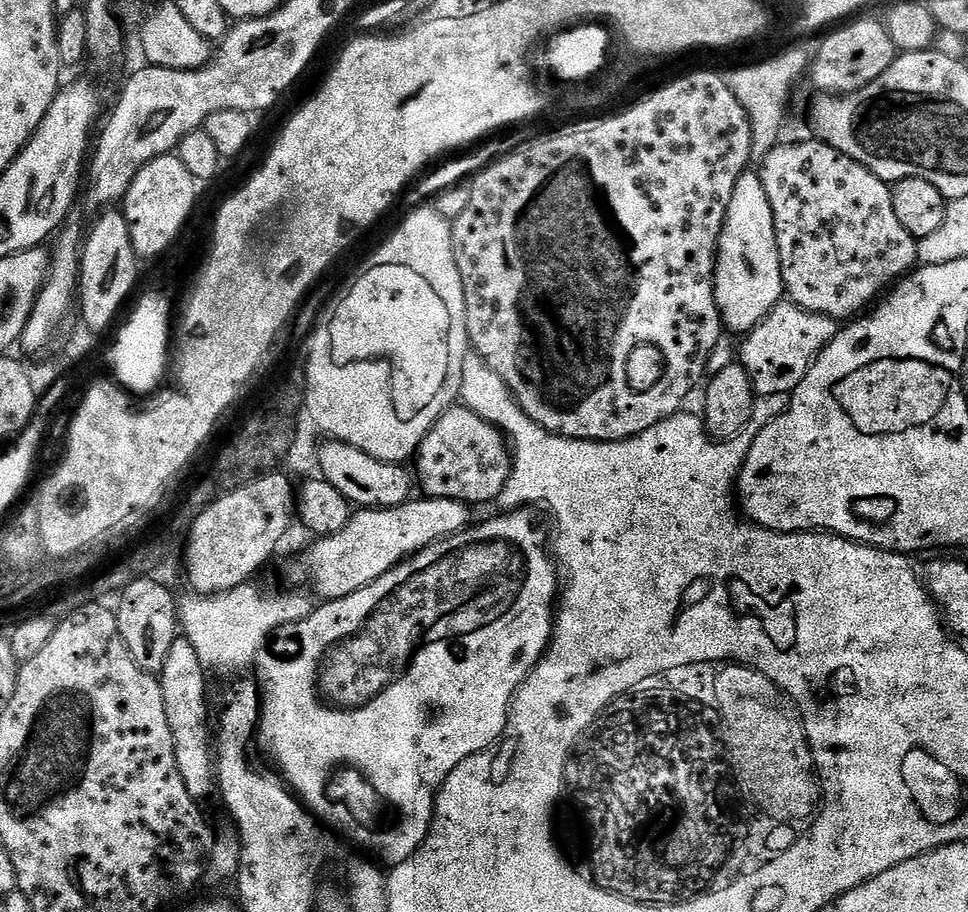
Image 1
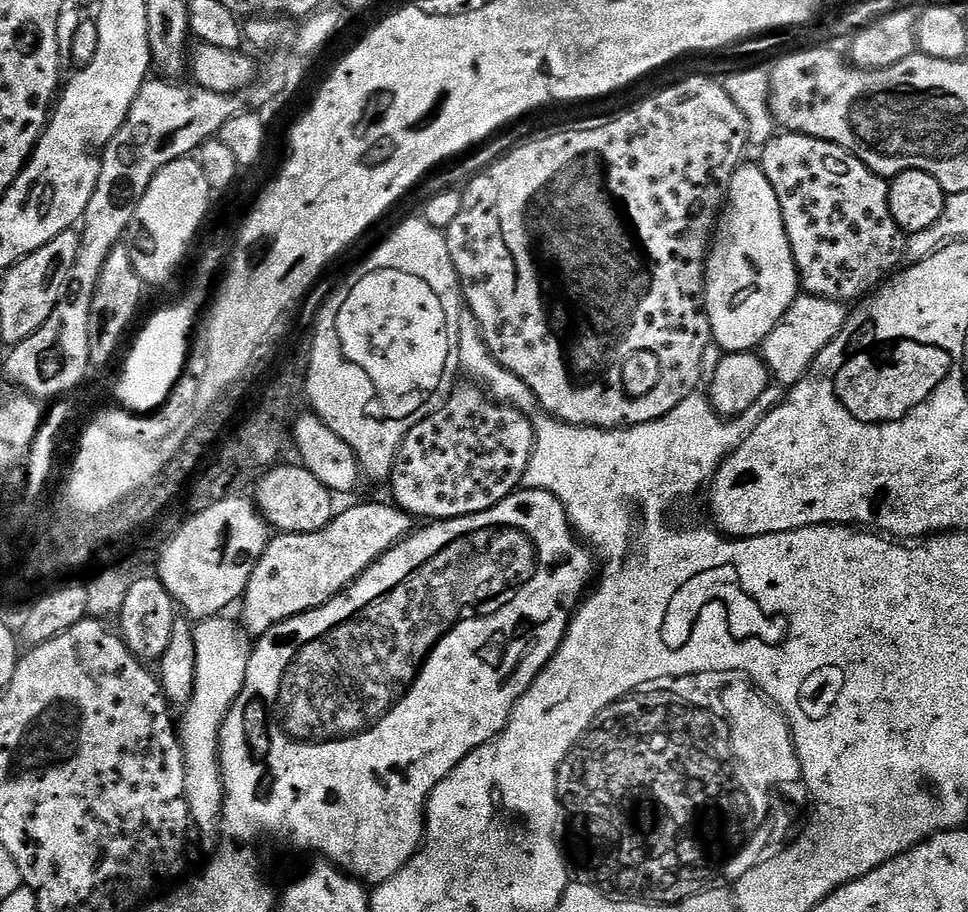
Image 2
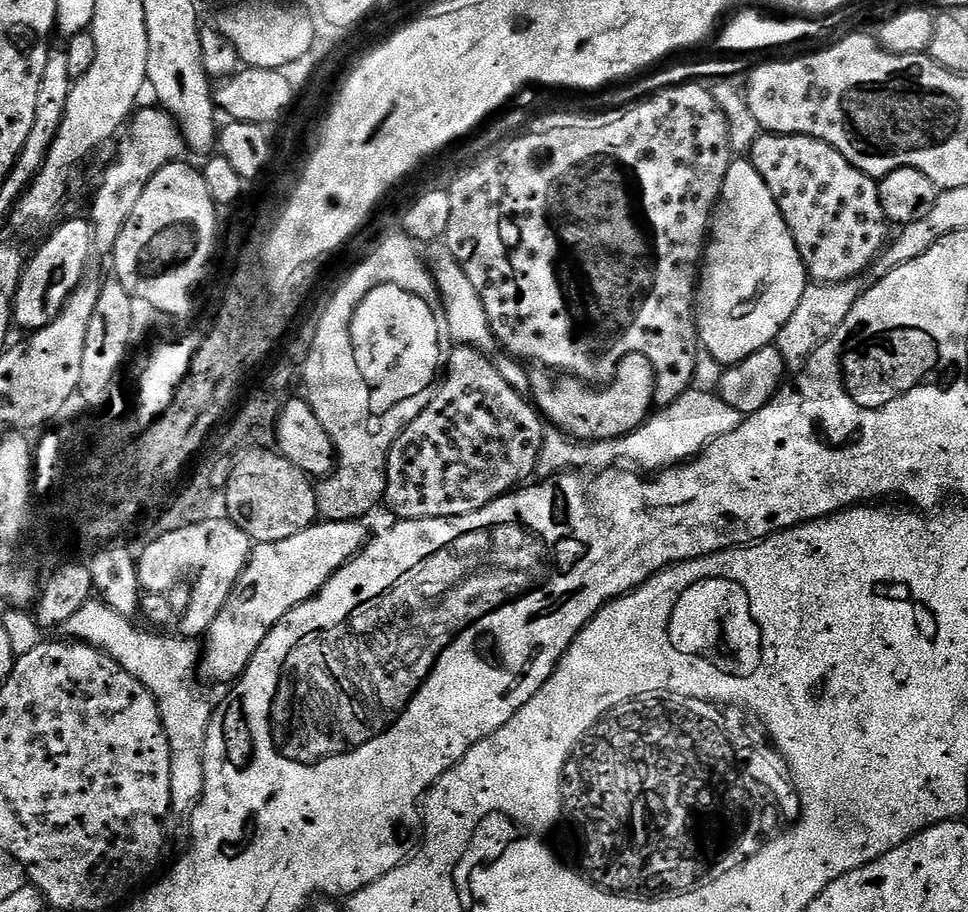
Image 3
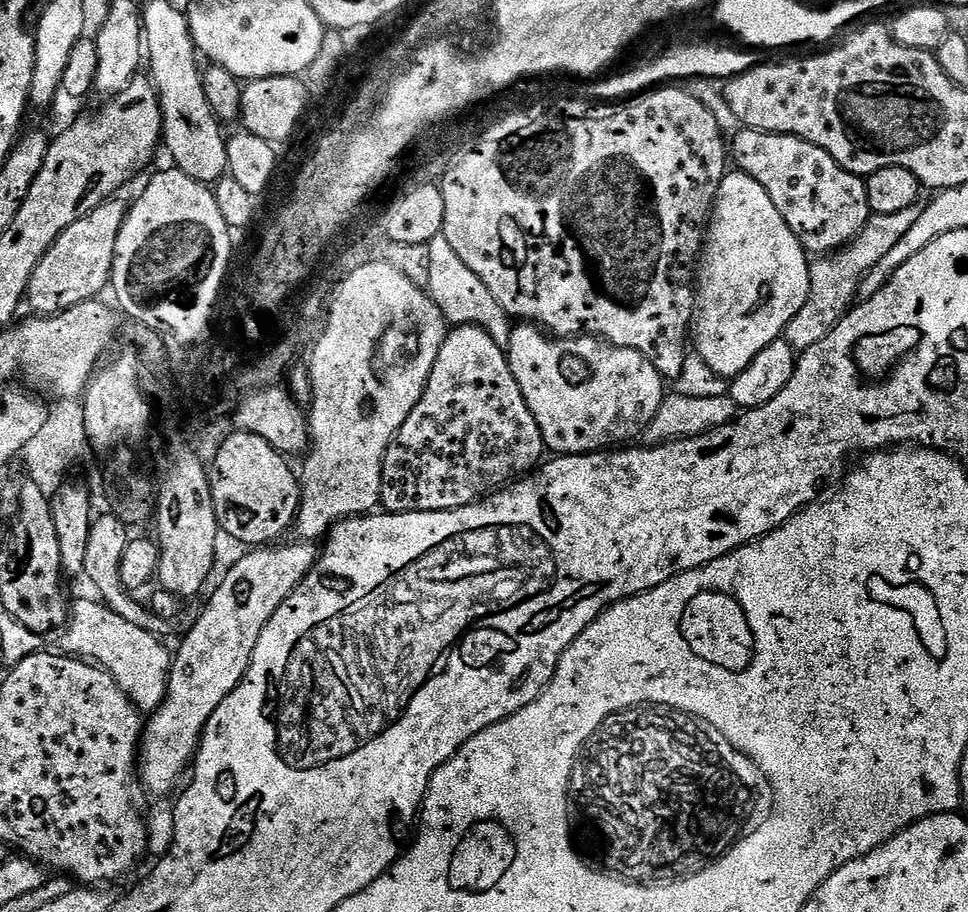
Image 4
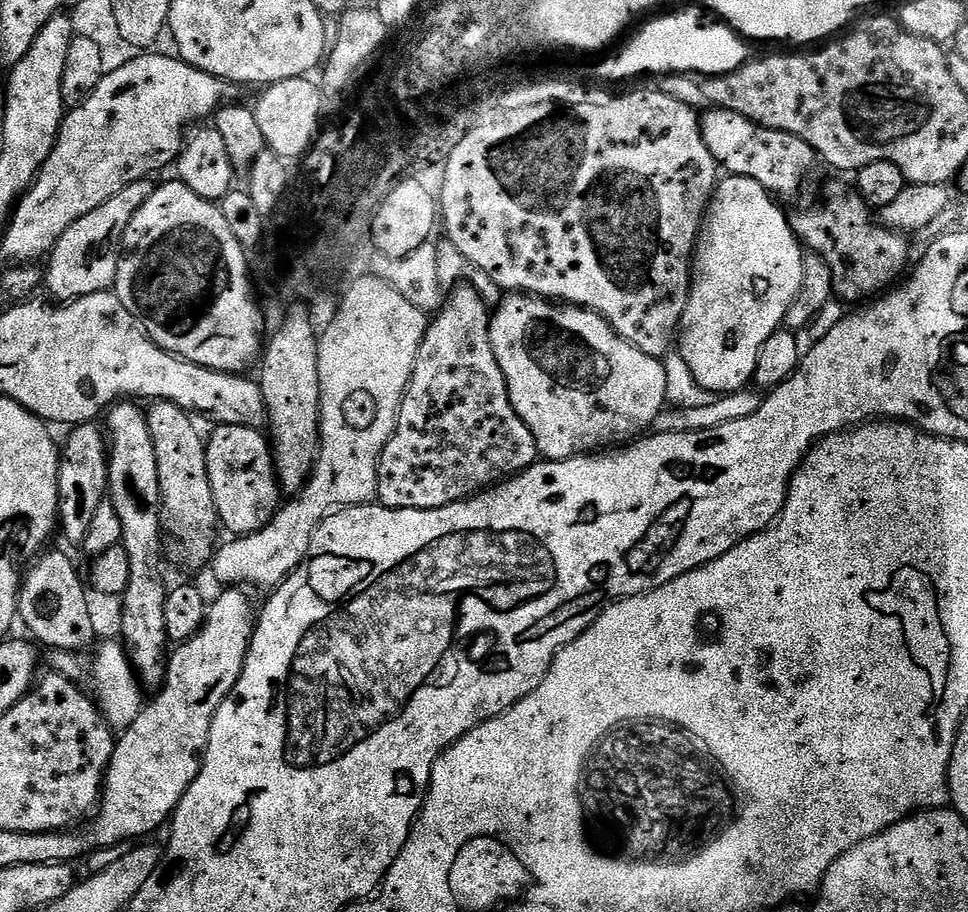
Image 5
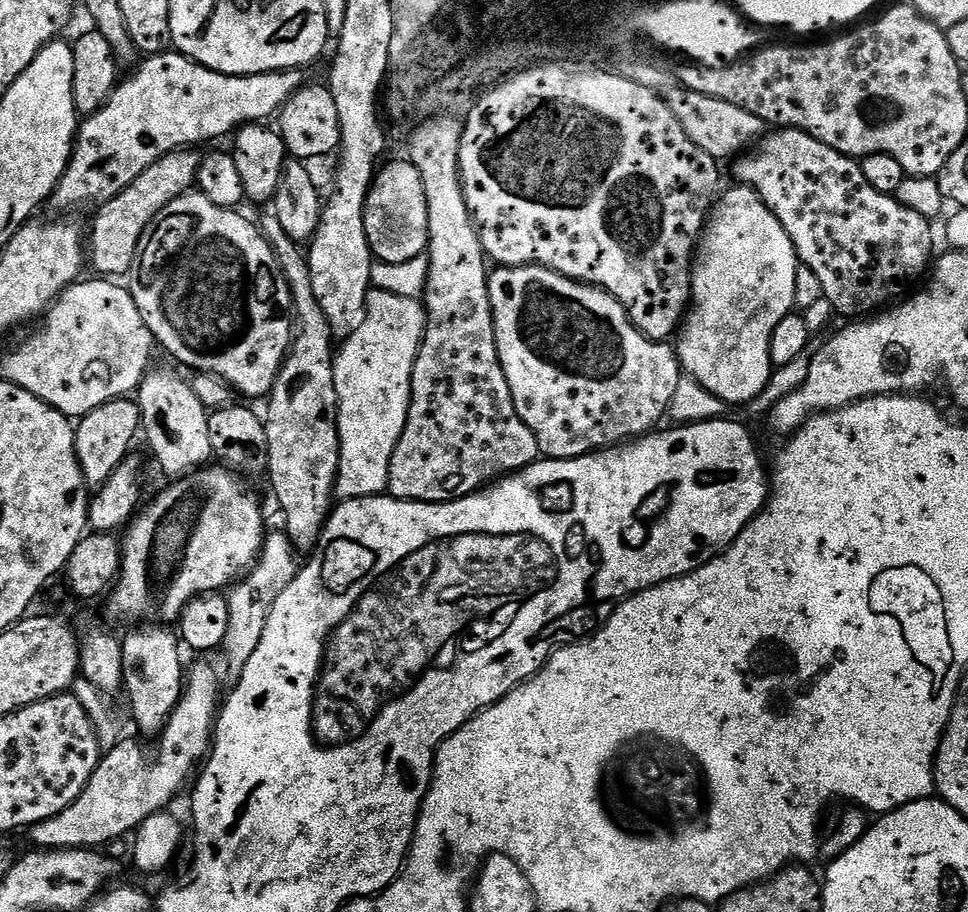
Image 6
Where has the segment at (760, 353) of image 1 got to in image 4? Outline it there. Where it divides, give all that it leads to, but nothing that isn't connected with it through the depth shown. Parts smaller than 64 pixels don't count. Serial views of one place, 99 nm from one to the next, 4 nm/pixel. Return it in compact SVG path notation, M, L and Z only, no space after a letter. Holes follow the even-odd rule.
M913 206L906 210L898 210L896 214L874 214L868 219L867 229L860 233L851 244L811 261L808 273L810 274L810 294L806 298L802 310L790 318L784 330L783 339L798 354L810 350L817 342L822 342L834 326L838 326L840 319L853 307L857 299L862 278L874 266L874 262L888 253L900 239L918 222L920 208Z

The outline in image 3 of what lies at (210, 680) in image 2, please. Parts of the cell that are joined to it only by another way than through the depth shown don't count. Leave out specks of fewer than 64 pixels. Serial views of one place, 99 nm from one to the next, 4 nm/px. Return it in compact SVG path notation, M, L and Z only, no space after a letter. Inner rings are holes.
M99 598L84 603L80 610L75 611L67 619L62 629L65 637L76 642L101 648L126 674L134 674L160 707L162 726L166 730L166 738L170 742L170 796L172 811L179 814L190 814L204 793L204 747L208 723L212 721L213 705L196 689L192 674L198 670L198 656L192 652L184 652L180 644L171 644L159 636L159 631L143 632L132 625L127 616L118 614Z

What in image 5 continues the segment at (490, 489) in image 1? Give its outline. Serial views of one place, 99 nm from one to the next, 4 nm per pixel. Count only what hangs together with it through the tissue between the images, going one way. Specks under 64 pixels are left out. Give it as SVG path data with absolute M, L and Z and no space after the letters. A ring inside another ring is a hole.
M457 286L451 289L450 295L444 301L444 307L435 313L434 319L429 323L428 332L424 336L423 342L420 343L418 358L408 383L408 389L405 390L404 400L400 403L400 417L396 419L396 433L388 439L388 445L385 446L380 455L376 494L379 503L383 504L384 507L417 508L418 510L445 508L458 503L459 500L469 499L513 476L519 476L521 472L537 463L538 453L534 434L530 434L526 422L522 422L522 418L518 418L518 414L510 402L506 378L498 366L498 358L494 358L494 346L490 342L491 325L492 316L490 315L489 301L483 300L478 294L478 290L471 286Z

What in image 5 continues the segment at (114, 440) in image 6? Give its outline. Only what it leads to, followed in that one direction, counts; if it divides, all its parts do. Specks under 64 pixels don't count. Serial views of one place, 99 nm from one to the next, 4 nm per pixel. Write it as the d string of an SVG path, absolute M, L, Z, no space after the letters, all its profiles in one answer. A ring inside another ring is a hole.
M99 423L77 424L71 429L68 441L63 441L60 458L60 518L59 529L76 546L83 545L90 521L98 514L108 496L108 449L110 441Z

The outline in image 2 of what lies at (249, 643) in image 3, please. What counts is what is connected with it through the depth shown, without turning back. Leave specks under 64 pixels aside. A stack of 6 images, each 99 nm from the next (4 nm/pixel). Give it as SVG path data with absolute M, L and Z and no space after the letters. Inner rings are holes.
M387 503L356 504L353 508L346 509L341 516L339 513L325 528L317 532L273 535L242 597L244 609L241 610L240 616L244 619L243 631L249 637L259 638L265 632L269 632L275 624L322 606L333 596L348 588L371 564L382 558L382 554L389 552L398 541L409 535L414 528L413 517L407 516L401 508L396 507L395 503Z

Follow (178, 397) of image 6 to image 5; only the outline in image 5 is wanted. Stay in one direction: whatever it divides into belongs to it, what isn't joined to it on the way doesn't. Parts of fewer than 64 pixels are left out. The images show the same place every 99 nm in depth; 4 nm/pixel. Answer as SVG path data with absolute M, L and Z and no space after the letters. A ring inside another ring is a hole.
M170 401L153 403L146 415L158 459L161 529L167 537L172 536L172 550L184 567L190 570L205 569L218 546L216 528L219 525L209 472L206 470L207 445L203 437L200 438L191 415Z

